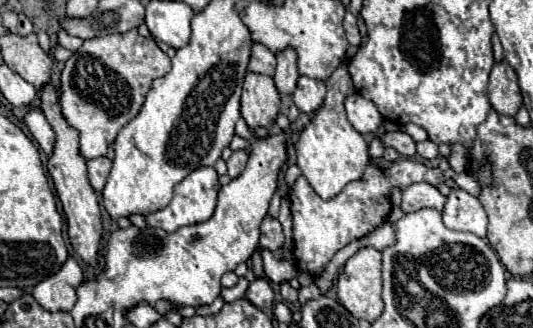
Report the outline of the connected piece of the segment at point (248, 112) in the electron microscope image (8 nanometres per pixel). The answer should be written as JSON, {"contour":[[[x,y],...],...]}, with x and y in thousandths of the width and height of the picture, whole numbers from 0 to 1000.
{"contour":[[[463,220],[452,287],[452,354],[467,390],[512,384],[523,348],[523,280],[508,232]]]}

